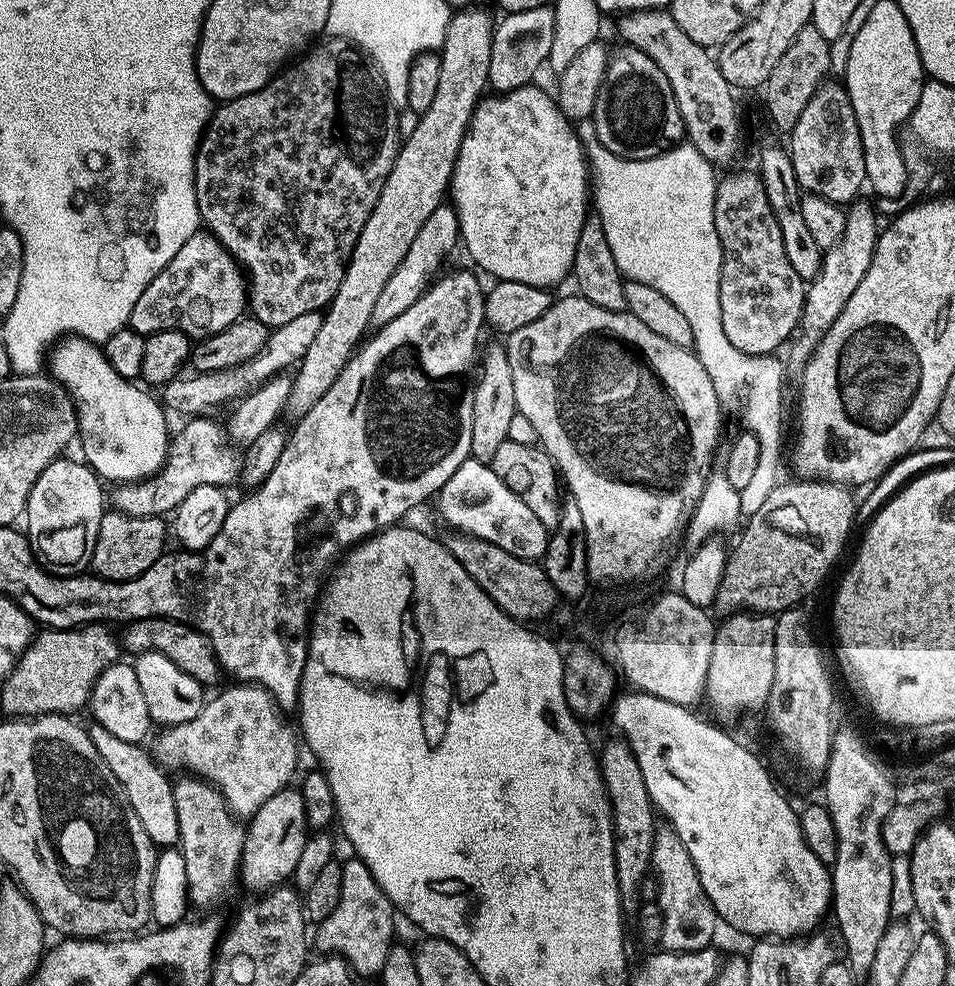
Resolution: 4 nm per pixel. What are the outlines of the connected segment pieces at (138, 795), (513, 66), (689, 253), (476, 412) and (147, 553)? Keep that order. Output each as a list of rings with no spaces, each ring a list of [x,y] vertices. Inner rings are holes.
[[[93,723],[87,729],[89,738],[93,740],[102,761],[110,766],[111,773],[122,784],[130,805],[138,814],[143,829],[146,830],[157,846],[172,846],[180,839],[178,832],[178,810],[174,802],[173,781],[168,780],[169,773],[154,759],[153,753],[144,749],[144,746],[134,742],[122,742],[122,738],[110,734],[102,725]]]
[[[551,5],[534,10],[509,12],[495,25],[490,46],[490,74],[488,82],[496,94],[513,92],[533,83],[536,71],[549,63],[551,42],[554,41],[555,14]]]
[[[590,120],[581,121],[578,131],[588,157],[594,212],[606,230],[606,242],[610,242],[621,276],[625,281],[654,286],[658,294],[666,294],[686,314],[694,351],[706,366],[721,405],[725,409],[740,407],[743,431],[752,432],[762,446],[757,477],[768,486],[775,485],[780,472],[780,439],[784,436],[784,368],[775,355],[749,356],[730,346],[730,338],[722,332],[720,271],[724,255],[718,230],[713,228],[717,169],[687,142],[669,148],[663,156],[625,162],[598,142]]]
[[[503,343],[492,344],[485,352],[483,349],[478,360],[478,375],[475,380],[472,388],[472,425],[470,426],[471,459],[491,464],[498,446],[502,446],[502,442],[508,440],[510,422],[517,413],[514,378],[510,375],[510,358],[507,347]]]
[[[105,511],[98,526],[98,538],[92,555],[91,571],[102,580],[132,580],[142,575],[160,556],[165,555],[164,543],[170,540],[170,528],[159,516],[127,516],[125,512]]]

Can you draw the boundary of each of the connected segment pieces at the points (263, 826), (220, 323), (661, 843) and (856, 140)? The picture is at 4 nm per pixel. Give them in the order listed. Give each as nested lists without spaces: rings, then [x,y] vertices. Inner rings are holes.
[[[295,787],[283,788],[274,798],[266,798],[246,824],[244,849],[240,851],[240,875],[248,888],[263,894],[291,881],[296,874],[298,857],[310,835],[302,794]]]
[[[201,230],[186,238],[186,246],[182,246],[182,250],[178,250],[178,254],[170,258],[165,268],[152,277],[149,284],[144,285],[142,298],[138,298],[134,306],[128,310],[127,327],[134,329],[145,338],[153,336],[155,332],[174,330],[199,342],[205,340],[207,336],[226,330],[226,326],[238,322],[245,315],[248,307],[248,285],[241,265],[237,264],[235,256],[231,256],[220,245],[218,238],[214,238],[207,230]]]
[[[662,826],[656,831],[651,869],[658,885],[657,899],[662,920],[659,943],[669,952],[697,952],[709,947],[716,936],[718,917],[710,898],[706,898],[686,846],[670,827]]]
[[[832,83],[821,84],[814,98],[806,102],[802,118],[798,118],[790,133],[790,155],[794,174],[805,193],[848,206],[859,197],[856,195],[859,194],[860,187],[864,188],[866,184],[862,135],[859,134],[858,121],[845,85]]]

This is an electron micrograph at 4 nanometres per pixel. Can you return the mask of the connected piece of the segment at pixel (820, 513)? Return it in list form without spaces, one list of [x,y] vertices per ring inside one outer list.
[[[796,478],[793,481],[793,484],[777,483],[769,491],[773,492],[757,506],[756,513],[747,517],[740,541],[731,545],[715,602],[715,607],[721,608],[724,614],[742,611],[779,614],[788,608],[797,607],[804,602],[800,600],[806,599],[835,566],[836,559],[852,532],[852,523],[856,520],[856,504],[848,493],[851,491],[845,485],[830,484],[826,480]]]

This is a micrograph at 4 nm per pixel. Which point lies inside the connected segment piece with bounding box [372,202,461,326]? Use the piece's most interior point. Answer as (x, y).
(440, 235)

